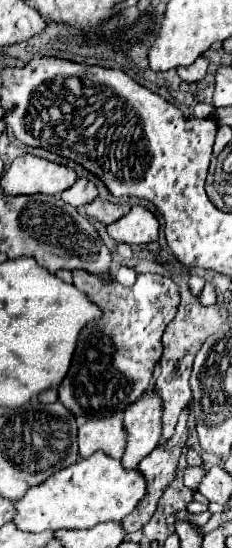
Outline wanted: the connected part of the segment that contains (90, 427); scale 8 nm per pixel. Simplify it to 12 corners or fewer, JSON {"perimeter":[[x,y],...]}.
{"perimeter":[[118,418],[78,430],[80,458],[96,450],[122,458],[126,428]]}

